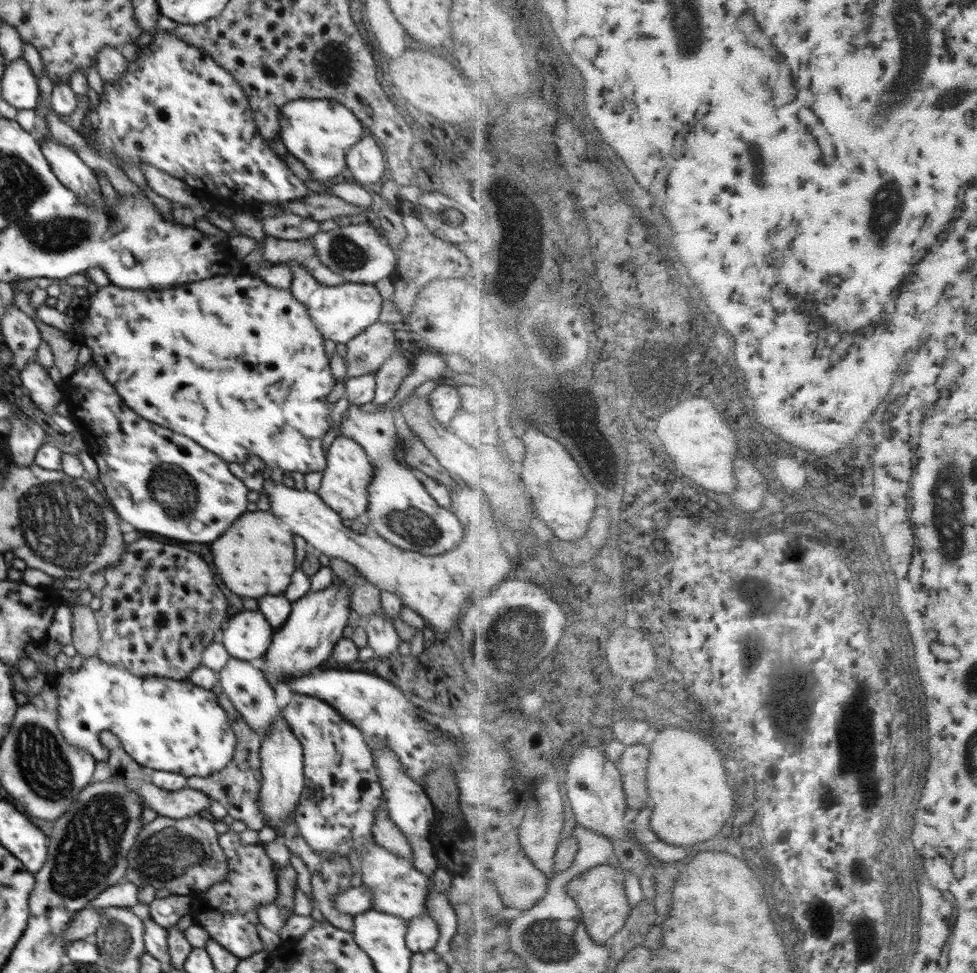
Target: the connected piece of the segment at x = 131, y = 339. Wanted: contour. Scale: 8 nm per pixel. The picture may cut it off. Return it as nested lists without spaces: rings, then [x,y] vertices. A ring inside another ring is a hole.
[[[228,271],[202,282],[186,284],[186,288],[180,286],[180,288],[154,292],[154,290],[130,290],[110,284],[99,287],[98,293],[89,294],[88,297],[90,304],[85,315],[74,320],[74,326],[79,332],[70,335],[82,346],[88,346],[91,350],[91,361],[98,366],[102,376],[106,377],[114,392],[118,392],[118,396],[130,410],[134,410],[150,422],[156,422],[160,426],[166,426],[178,434],[191,438],[228,464],[236,463],[243,466],[249,462],[263,471],[266,467],[272,470],[281,468],[283,471],[300,472],[304,476],[312,472],[323,472],[326,469],[327,453],[322,448],[322,437],[332,429],[328,396],[336,385],[336,380],[330,367],[331,358],[325,351],[324,338],[318,333],[306,307],[294,298],[290,289],[274,288],[258,277],[243,272]]]

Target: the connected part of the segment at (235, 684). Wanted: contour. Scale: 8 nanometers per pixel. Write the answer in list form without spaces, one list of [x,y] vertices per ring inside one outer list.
[[[230,657],[224,668],[219,672],[219,677],[223,692],[227,694],[227,697],[241,714],[247,726],[255,730],[255,733],[258,733],[263,740],[263,736],[273,725],[275,718],[280,715],[280,709],[274,699],[274,690],[266,680],[264,673],[252,666],[249,661]]]

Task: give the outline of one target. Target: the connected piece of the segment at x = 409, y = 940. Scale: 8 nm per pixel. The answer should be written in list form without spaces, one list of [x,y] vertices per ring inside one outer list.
[[[427,911],[422,916],[407,921],[405,944],[413,954],[433,951],[438,942],[439,926]]]

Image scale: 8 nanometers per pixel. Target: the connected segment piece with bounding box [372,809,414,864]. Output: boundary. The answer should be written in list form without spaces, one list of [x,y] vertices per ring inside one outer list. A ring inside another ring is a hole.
[[[376,810],[374,812],[375,820],[372,824],[372,833],[375,842],[386,848],[389,852],[413,862],[413,849],[409,844],[406,836],[397,828],[397,826],[389,818],[389,813],[384,810]]]

